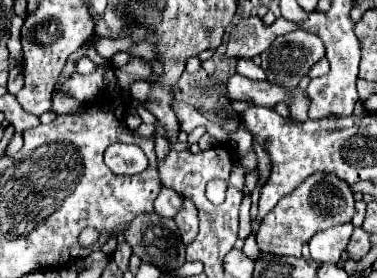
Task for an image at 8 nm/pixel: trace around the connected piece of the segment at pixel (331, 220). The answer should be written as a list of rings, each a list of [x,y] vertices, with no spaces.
[[[315,172],[289,196],[281,198],[277,206],[261,220],[257,244],[261,252],[277,256],[301,258],[301,248],[321,230],[351,222],[355,214],[355,198],[351,186],[329,172]]]

